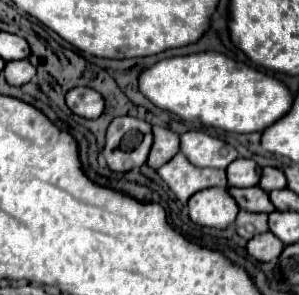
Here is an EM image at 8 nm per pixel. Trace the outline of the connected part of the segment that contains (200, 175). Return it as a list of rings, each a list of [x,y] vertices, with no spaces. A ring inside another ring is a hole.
[[[184,155],[172,157],[166,165],[158,169],[162,181],[170,187],[170,191],[186,203],[194,193],[208,187],[228,187],[226,171],[222,169],[198,169]]]

